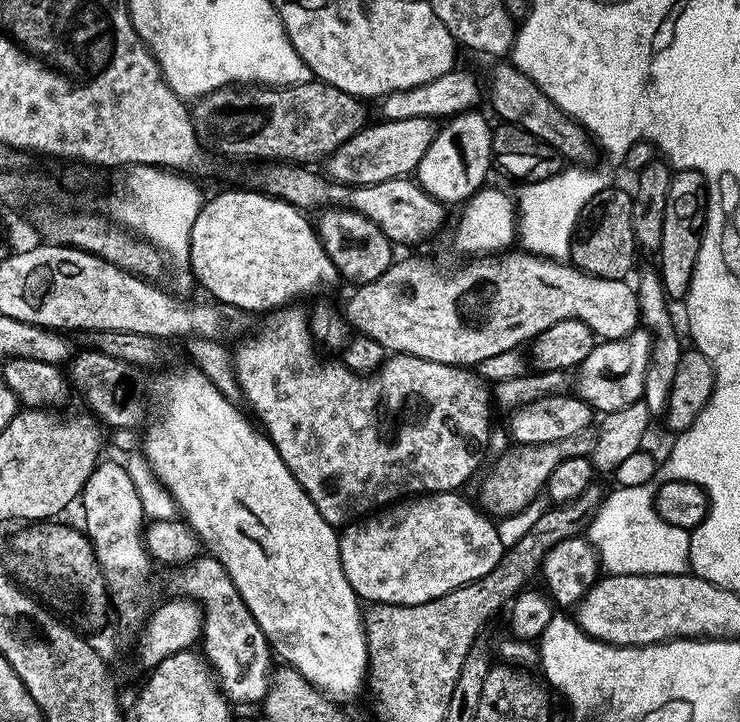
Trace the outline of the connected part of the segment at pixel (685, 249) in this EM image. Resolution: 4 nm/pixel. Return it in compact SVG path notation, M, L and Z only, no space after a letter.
M693 168L679 169L673 175L670 190L666 194L666 218L662 218L662 246L658 250L658 275L664 287L664 295L669 301L683 301L688 295L698 262L700 238L704 234L707 210L708 184L704 175Z

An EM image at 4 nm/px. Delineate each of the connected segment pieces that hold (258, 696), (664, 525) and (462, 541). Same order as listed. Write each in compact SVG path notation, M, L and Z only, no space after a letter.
M200 554L179 572L179 595L199 601L203 608L202 655L212 667L220 691L233 705L259 705L272 681L274 653L254 614L242 602L242 594L238 594L226 566L211 554Z
M643 484L642 486L630 486L629 488L613 487L613 492L609 491L604 497L603 503L600 504L600 509L596 511L596 517L592 519L592 523L586 529L586 538L596 547L596 552L600 556L601 569L607 575L621 576L622 574L678 574L685 575L689 571L688 568L688 536L689 529L679 528L678 526L670 526L670 522L666 522L661 516L656 513L656 497L652 484Z
M433 492L419 495L415 498L406 498L379 512L371 513L367 518L359 521L351 521L346 524L339 533L339 560L342 562L343 573L347 581L355 590L357 597L370 604L396 604L396 605L422 605L434 598L442 597L443 594L452 593L464 585L472 584L478 578L485 577L490 570L494 570L506 551L504 543L498 537L496 524L483 512L476 512L461 493Z

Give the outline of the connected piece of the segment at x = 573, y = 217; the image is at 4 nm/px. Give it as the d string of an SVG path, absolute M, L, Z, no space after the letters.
M568 166L545 180L534 180L519 185L516 202L516 230L518 244L523 251L551 260L567 261L570 257L572 232L580 221L582 210L610 180L597 166Z

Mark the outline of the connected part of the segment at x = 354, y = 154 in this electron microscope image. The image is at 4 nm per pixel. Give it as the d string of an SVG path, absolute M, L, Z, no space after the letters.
M428 118L381 119L379 123L369 123L333 150L326 160L326 163L328 163L326 172L331 179L338 181L339 184L373 184L374 182L386 182L387 180L399 180L415 173L418 162L422 162L422 154L426 154L430 142L436 137L437 125L432 125L435 123Z

